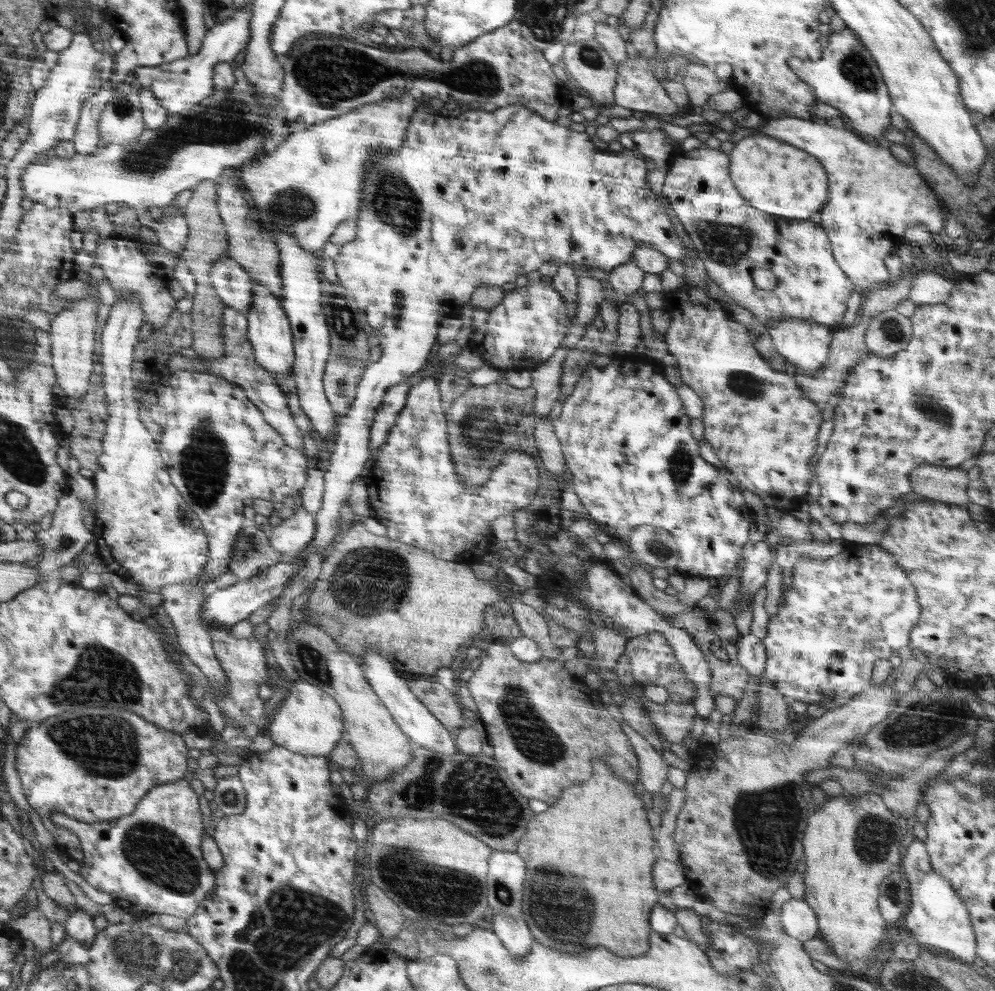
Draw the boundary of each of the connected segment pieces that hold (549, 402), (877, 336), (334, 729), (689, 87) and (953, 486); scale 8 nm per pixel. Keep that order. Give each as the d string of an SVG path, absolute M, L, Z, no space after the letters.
M560 345L553 356L543 364L530 370L531 386L536 390L534 400L535 418L549 418L549 412L560 396L562 363L567 356L567 346Z
M890 309L869 318L865 343L870 353L890 357L907 345L912 333L910 317L898 313L896 309Z
M296 680L289 691L290 695L282 707L276 708L278 712L269 723L270 738L274 744L285 746L298 754L329 756L345 732L338 703L329 693L306 681Z
M689 63L681 69L680 81L686 87L689 103L705 107L707 100L724 92L731 85L717 77L714 70L706 65Z
M920 465L908 473L914 493L932 501L949 505L967 506L967 472L958 467L946 468L938 465Z

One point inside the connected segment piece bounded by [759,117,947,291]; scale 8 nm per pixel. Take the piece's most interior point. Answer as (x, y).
(875, 198)

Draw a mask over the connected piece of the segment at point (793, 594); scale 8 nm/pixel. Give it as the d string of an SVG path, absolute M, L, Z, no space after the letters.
M877 544L846 545L842 553L826 560L806 557L793 568L792 582L781 590L783 601L768 621L768 634L763 639L767 657L762 675L789 701L819 704L830 711L871 686L877 660L906 650L910 632L919 621L919 598L894 557Z

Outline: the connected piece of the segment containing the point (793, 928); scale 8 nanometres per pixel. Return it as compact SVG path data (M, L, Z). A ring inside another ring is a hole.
M791 899L778 913L784 930L792 937L804 942L818 935L818 918L814 910L803 899Z

